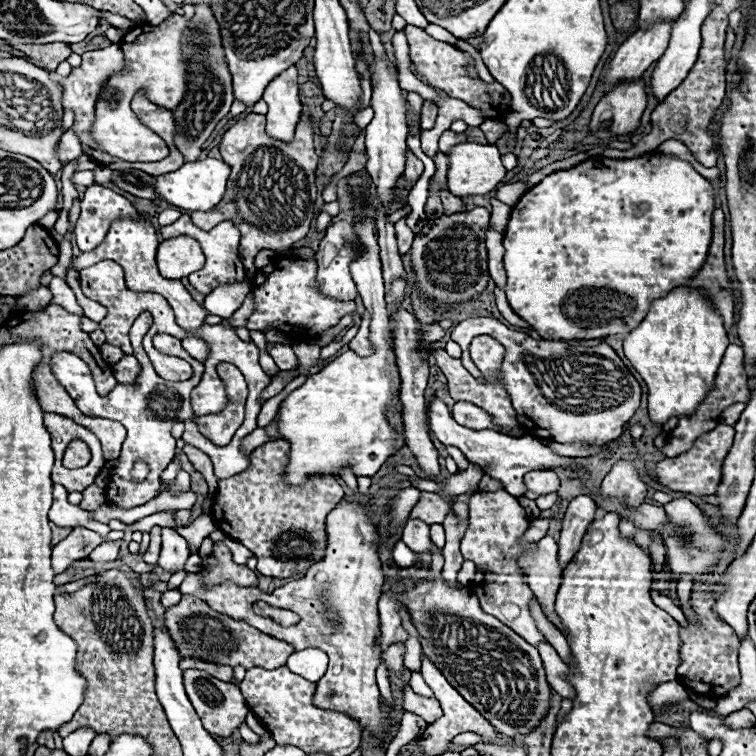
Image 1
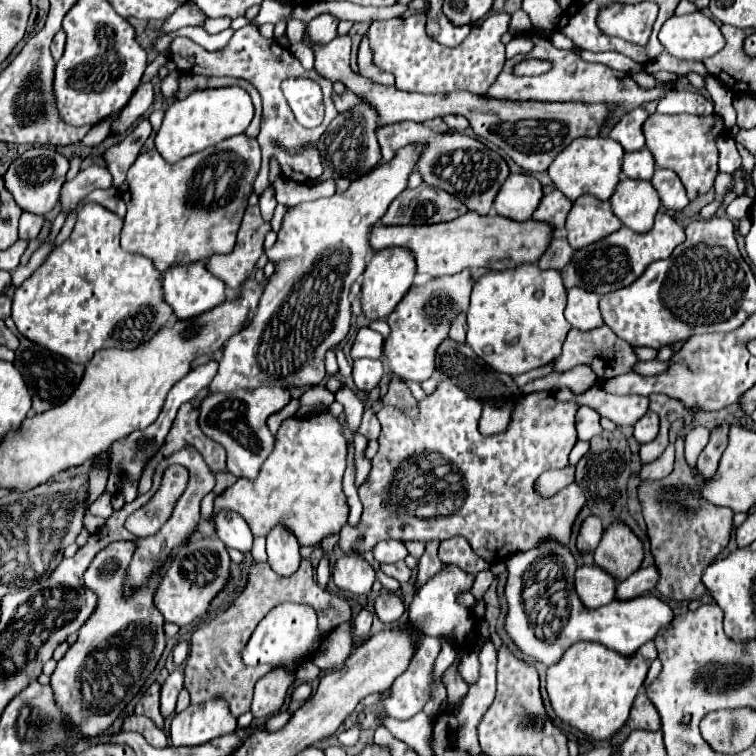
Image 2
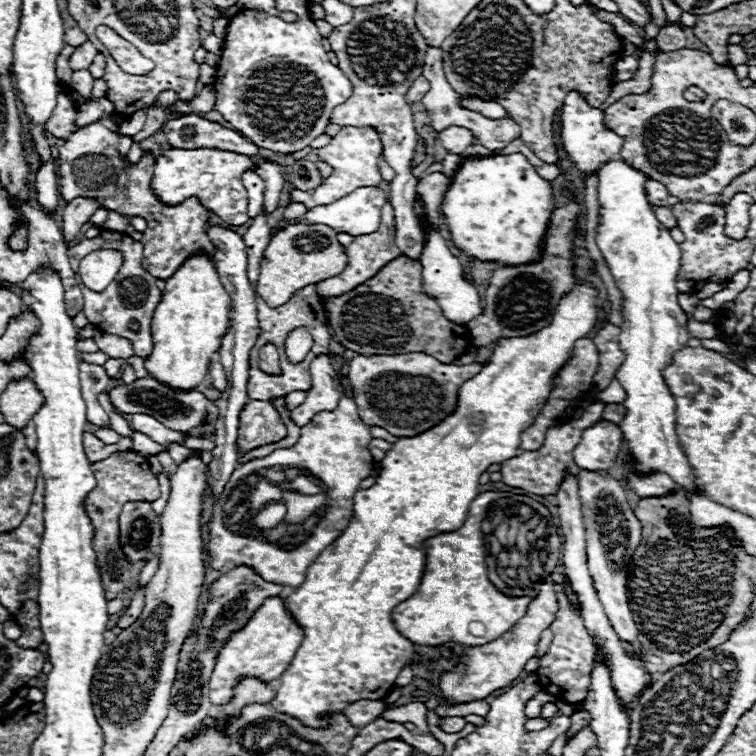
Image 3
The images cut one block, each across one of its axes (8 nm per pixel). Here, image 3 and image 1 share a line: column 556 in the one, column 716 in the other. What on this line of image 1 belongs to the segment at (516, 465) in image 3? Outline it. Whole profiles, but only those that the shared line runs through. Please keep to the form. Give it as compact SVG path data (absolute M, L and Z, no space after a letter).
M718 424L714 430L702 434L686 454L658 462L654 468L658 484L672 492L684 492L684 494L696 494L696 496L714 494L722 478L722 460L732 448L732 442L734 442L734 428L726 424Z

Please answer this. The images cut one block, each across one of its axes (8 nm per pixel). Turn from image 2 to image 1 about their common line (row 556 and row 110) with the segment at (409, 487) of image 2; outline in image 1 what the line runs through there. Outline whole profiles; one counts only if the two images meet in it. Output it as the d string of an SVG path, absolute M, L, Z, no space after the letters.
M406 24L404 34L406 34L408 44L410 44L410 58L416 64L418 72L428 80L428 84L444 90L450 98L458 98L470 106L476 106L478 110L482 110L486 114L486 118L502 120L506 116L506 112L510 110L510 94L506 94L506 90L498 84L484 84L484 82L468 78L466 68L464 68L466 66L464 52L460 52L456 46L434 40L432 36L426 34L424 28L418 28L418 26Z

